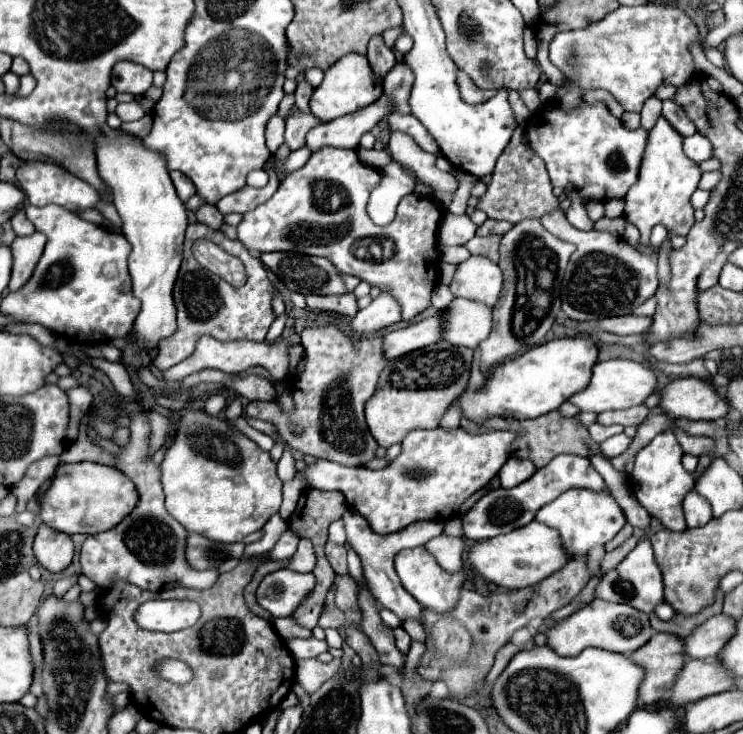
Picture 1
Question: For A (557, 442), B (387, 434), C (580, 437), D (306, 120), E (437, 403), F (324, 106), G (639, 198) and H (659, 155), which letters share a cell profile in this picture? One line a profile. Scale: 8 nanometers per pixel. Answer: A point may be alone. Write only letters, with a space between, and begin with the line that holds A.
A C
B E
D
F
G H

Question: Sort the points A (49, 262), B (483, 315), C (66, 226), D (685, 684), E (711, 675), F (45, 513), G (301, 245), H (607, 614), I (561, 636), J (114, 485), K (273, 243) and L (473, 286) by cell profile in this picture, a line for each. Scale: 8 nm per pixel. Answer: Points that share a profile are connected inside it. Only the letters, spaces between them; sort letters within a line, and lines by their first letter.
A C
B
D E
F J
G K
H I
L

